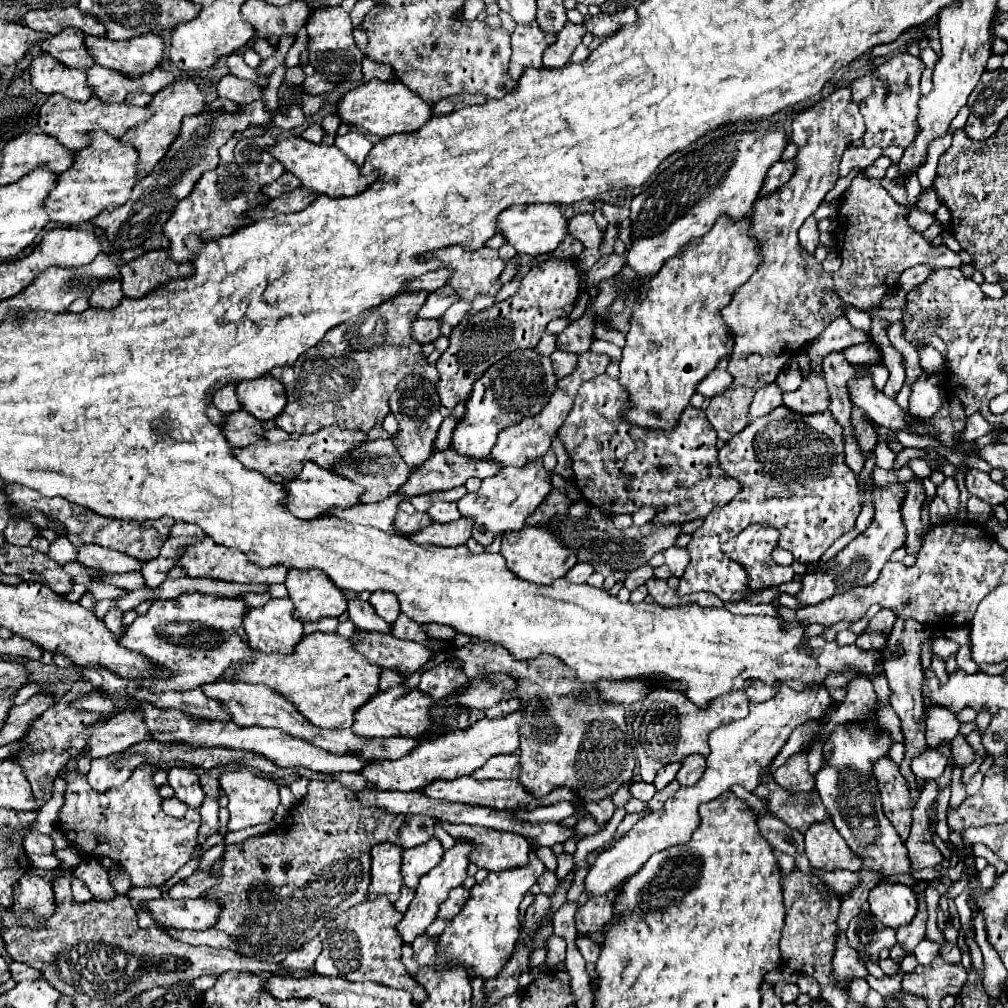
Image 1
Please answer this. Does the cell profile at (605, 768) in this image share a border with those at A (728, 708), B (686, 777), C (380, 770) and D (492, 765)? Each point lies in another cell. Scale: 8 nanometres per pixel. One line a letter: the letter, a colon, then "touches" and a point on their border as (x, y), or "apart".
A: touches (633, 745)
B: apart
C: touches (519, 728)
D: touches (519, 763)

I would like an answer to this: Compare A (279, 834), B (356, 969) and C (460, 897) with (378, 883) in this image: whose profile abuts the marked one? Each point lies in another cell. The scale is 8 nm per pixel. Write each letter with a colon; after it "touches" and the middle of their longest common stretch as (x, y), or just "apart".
A: touches (370, 860)
B: touches (382, 895)
C: apart

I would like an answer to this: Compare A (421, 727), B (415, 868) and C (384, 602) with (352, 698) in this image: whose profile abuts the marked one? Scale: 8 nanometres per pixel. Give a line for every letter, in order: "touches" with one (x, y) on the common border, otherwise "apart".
A: touches (362, 705)
B: apart
C: apart

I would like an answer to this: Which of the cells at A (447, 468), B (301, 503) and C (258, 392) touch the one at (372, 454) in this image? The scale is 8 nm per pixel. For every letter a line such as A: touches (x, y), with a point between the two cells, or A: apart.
A: touches (405, 480)
B: touches (352, 482)
C: apart

